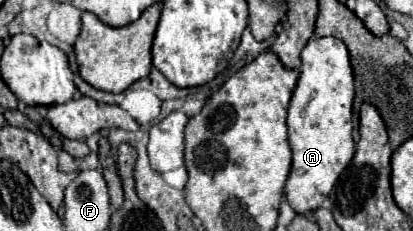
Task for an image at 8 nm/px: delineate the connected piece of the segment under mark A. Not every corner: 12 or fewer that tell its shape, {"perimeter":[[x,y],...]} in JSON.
{"perimeter":[[310,38],[288,106],[298,214],[356,152],[346,44]]}

